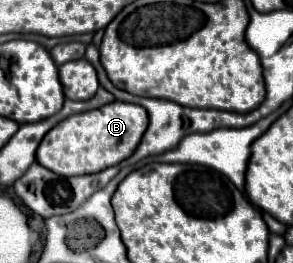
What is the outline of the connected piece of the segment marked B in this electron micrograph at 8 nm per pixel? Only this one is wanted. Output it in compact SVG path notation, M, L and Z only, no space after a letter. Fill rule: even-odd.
M114 101L104 105L102 109L84 111L60 121L40 143L36 159L46 169L64 177L98 173L106 167L118 165L120 161L128 159L140 145L146 129L148 129L148 113L144 111L144 107Z

